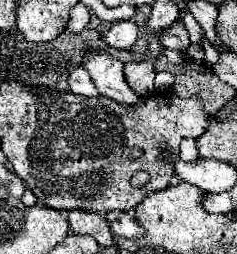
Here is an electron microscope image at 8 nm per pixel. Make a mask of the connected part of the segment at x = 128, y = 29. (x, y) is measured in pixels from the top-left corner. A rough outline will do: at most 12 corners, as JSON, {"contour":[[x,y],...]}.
{"contour":[[118,21],[106,33],[112,49],[126,51],[140,29],[134,21]]}

